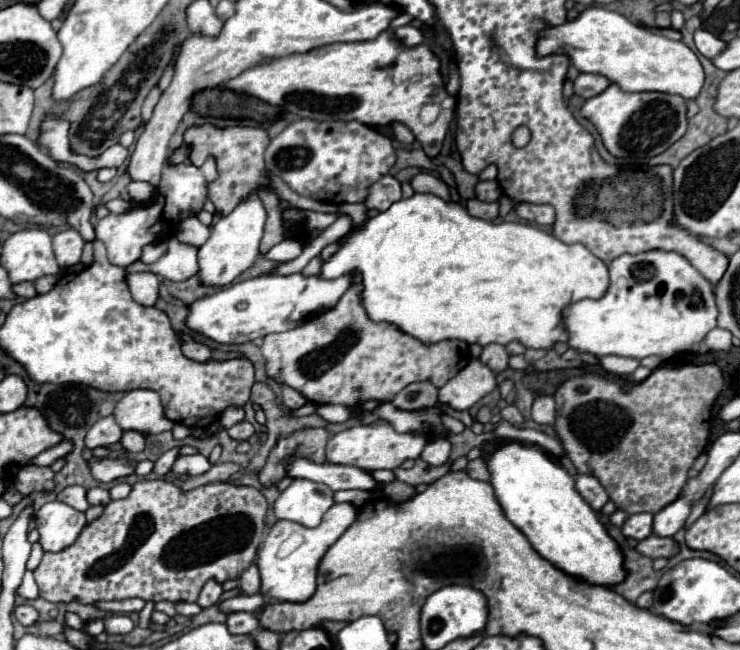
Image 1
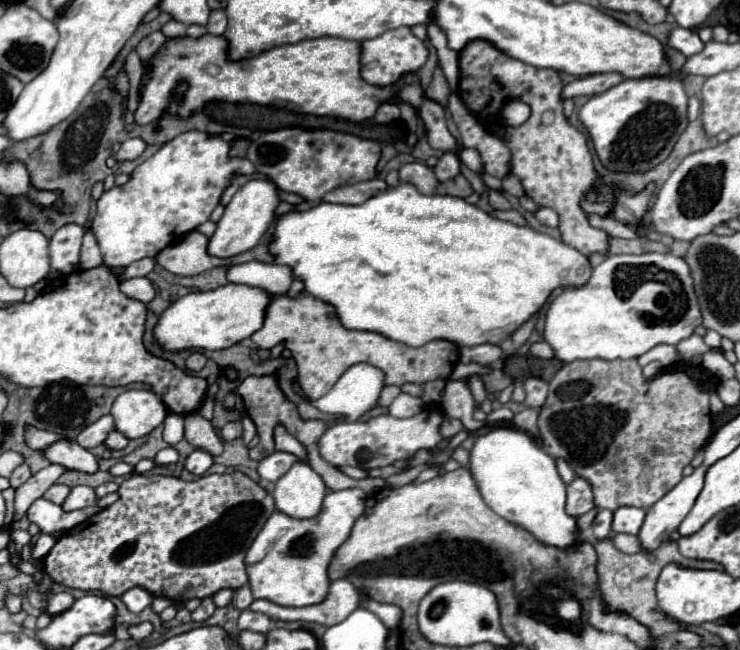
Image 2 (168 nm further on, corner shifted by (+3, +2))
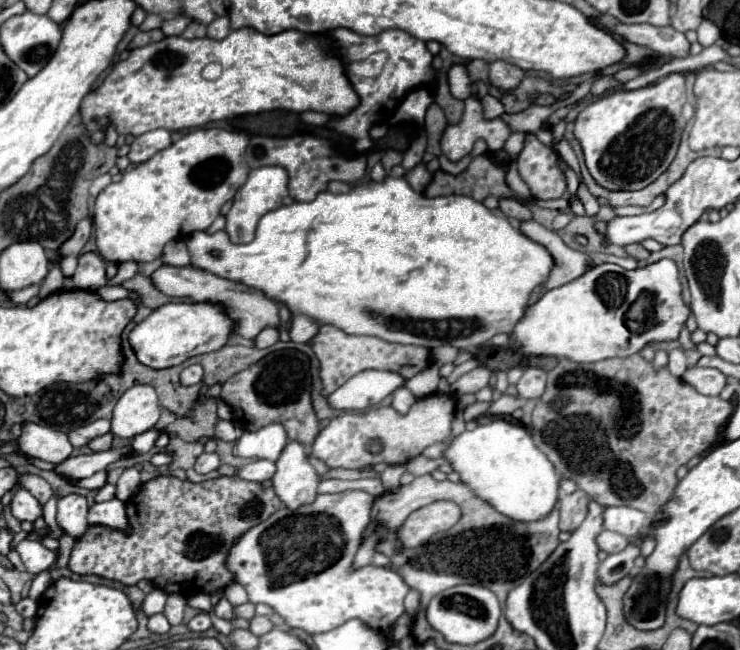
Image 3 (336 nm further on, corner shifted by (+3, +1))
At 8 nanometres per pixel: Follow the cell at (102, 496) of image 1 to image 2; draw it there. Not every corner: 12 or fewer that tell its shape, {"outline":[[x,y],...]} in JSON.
{"outline":[[73,487],[65,511],[85,509],[97,503],[93,487]]}

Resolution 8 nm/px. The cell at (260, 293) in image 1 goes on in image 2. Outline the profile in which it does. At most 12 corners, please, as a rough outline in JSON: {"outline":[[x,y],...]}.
{"outline":[[227,283],[177,299],[165,351],[227,349],[263,325],[271,295]]}

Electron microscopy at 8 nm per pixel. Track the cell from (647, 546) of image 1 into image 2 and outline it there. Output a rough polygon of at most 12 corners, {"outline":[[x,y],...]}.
{"outline":[[619,533],[613,539],[623,553],[643,551],[637,535]]}

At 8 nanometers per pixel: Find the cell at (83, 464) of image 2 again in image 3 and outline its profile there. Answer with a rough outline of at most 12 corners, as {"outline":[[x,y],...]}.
{"outline":[[23,422],[19,448],[59,464],[71,456],[67,434]]}

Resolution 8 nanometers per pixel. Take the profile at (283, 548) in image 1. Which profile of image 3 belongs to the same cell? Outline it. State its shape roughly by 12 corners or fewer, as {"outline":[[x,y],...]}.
{"outline":[[319,494],[239,536],[253,604],[319,634],[391,632],[409,586],[353,568],[371,494]]}

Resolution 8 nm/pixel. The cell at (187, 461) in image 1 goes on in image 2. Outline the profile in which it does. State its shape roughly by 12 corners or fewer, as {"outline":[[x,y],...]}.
{"outline":[[195,449],[185,459],[185,469],[203,475],[213,465],[213,457]]}

